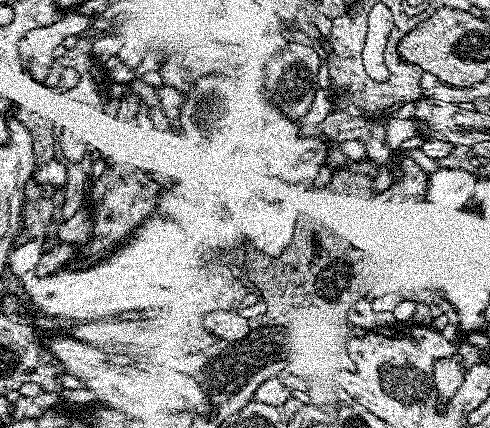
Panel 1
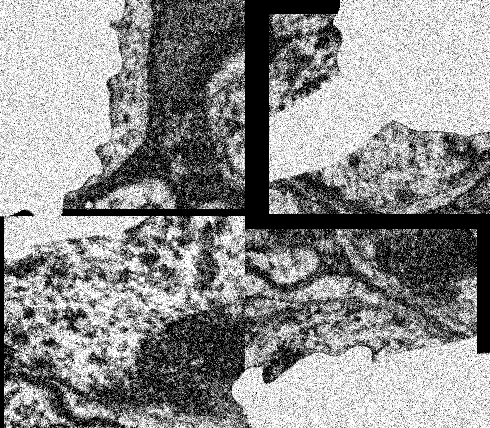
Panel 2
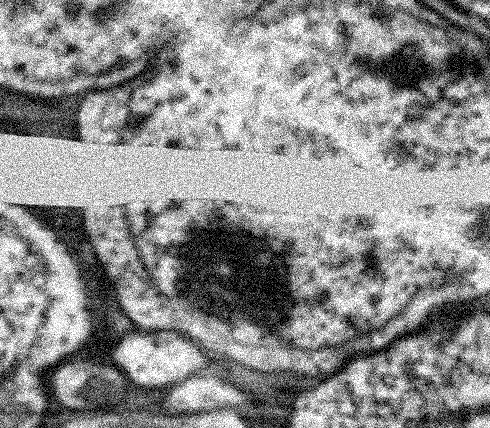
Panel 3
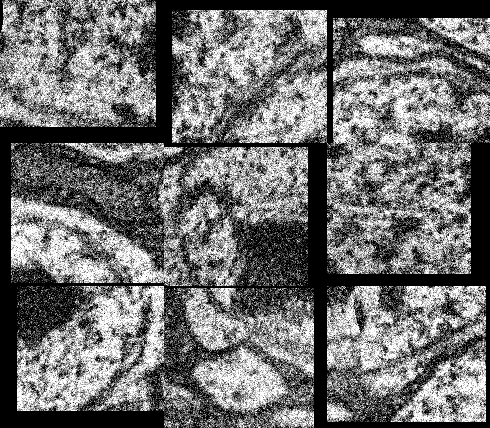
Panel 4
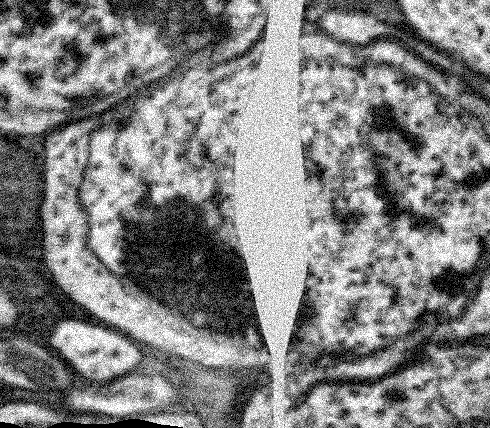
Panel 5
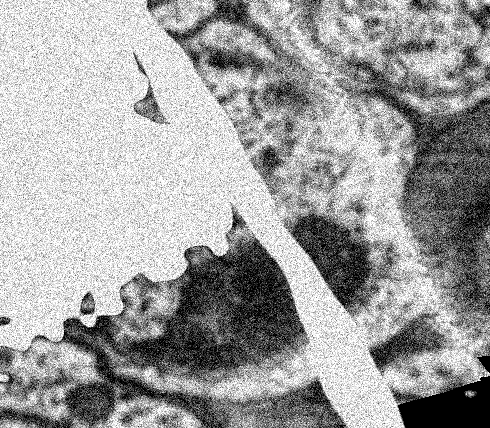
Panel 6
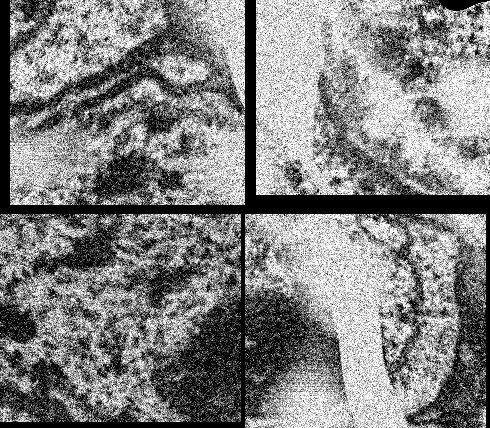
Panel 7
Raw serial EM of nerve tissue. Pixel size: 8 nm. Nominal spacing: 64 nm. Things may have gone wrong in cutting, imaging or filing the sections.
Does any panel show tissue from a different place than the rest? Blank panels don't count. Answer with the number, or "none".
1

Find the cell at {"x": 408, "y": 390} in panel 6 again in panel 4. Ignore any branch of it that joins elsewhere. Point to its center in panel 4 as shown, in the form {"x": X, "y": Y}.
{"x": 240, "y": 383}

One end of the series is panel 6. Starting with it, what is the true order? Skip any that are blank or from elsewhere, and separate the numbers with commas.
6, 2, 5, 7, 3, 4

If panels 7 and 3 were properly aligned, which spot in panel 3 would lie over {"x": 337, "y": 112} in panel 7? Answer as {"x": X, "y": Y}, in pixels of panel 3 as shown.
{"x": 245, "y": 14}

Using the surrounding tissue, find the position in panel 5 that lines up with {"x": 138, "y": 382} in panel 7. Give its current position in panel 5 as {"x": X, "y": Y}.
{"x": 330, "y": 320}

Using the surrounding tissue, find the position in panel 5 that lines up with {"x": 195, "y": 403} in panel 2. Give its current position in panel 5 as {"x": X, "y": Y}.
{"x": 228, "y": 322}

